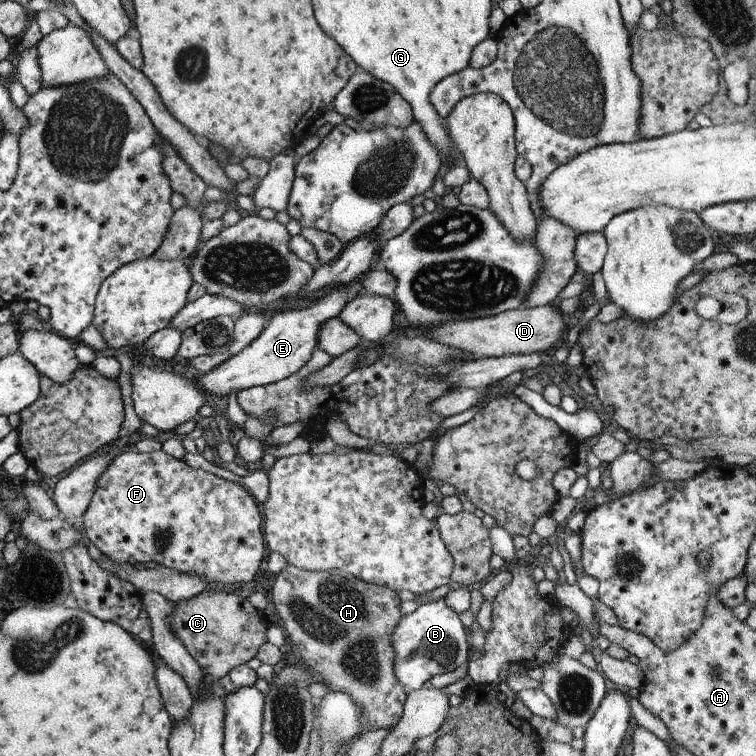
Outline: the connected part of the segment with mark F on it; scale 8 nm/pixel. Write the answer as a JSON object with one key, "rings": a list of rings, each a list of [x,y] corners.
{"rings":[[[161,449],[150,453],[117,453],[100,474],[96,489],[93,491],[91,500],[81,518],[83,519],[83,532],[85,532],[86,542],[93,552],[105,555],[107,558],[120,563],[133,564],[134,562],[139,562],[139,564],[157,564],[185,574],[197,575],[204,578],[206,584],[208,582],[237,584],[237,582],[252,581],[263,558],[264,538],[261,529],[261,515],[259,516],[258,505],[249,492],[236,482],[227,481],[211,474],[211,472],[204,472],[201,469],[193,470],[181,459],[174,459],[161,451]]]}

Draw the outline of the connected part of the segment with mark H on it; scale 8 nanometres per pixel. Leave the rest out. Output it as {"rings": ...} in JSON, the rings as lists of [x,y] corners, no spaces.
{"rings":[[[286,565],[273,578],[271,602],[279,625],[290,644],[299,654],[300,662],[315,675],[317,681],[325,682],[329,690],[345,691],[360,708],[364,731],[384,728],[389,730],[400,718],[406,690],[393,674],[393,649],[390,636],[400,619],[397,593],[376,584],[355,578],[339,571],[308,571]]]}

